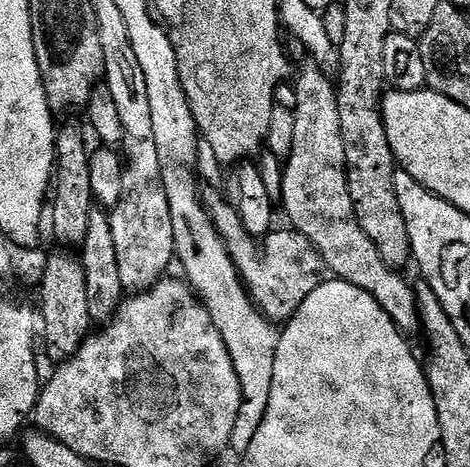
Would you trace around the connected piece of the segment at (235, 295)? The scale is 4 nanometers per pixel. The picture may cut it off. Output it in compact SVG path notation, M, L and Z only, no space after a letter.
M203 272L200 273L194 289L201 295L202 305L206 306L208 314L211 315L211 321L219 331L219 339L229 352L233 368L237 372L243 403L239 409L236 431L253 432L259 426L259 421L262 420L265 408L269 404L269 392L273 384L273 360L280 331L259 313L242 279L237 276L230 277L215 279Z

